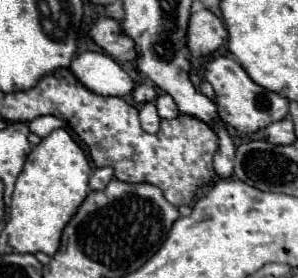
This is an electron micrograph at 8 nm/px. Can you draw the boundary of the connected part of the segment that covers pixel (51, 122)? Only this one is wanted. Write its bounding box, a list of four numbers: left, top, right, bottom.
[29,116,65,138]

